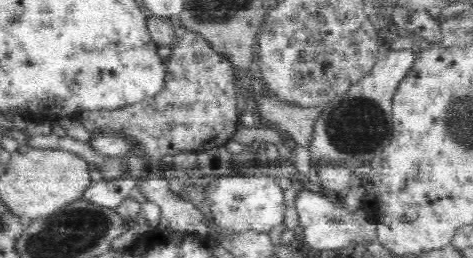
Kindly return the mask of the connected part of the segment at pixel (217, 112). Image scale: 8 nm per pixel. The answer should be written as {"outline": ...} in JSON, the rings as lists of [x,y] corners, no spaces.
{"outline":[[[178,16],[171,18],[177,38],[171,46],[174,52],[168,59],[167,85],[162,93],[113,110],[81,111],[77,117],[94,134],[119,131],[131,135],[155,158],[224,146],[237,130],[240,118],[232,64],[213,51],[198,32],[183,29]]]}

